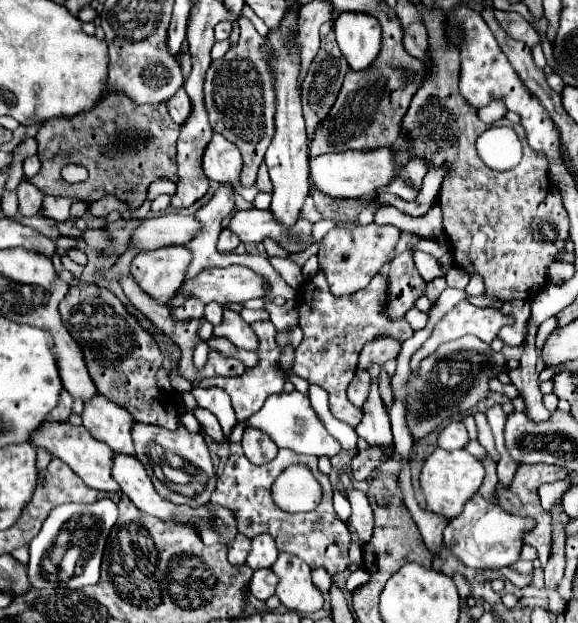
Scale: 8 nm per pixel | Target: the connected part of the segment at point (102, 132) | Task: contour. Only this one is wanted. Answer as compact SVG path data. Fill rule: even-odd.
M107 93L103 95L91 111L77 113L75 117L57 117L51 121L45 121L39 127L37 141L39 141L39 159L41 159L41 171L31 177L29 181L37 185L45 195L55 197L81 197L83 201L97 201L107 193L117 193L117 197L125 197L129 203L129 209L141 207L141 203L147 199L149 185L159 179L167 177L171 181L177 181L175 175L175 143L179 137L179 129L175 121L171 121L165 103L159 105L135 105L129 97L123 93ZM67 163L83 165L89 171L89 179L83 183L77 183L75 187L67 187L67 181L61 177L61 169Z

